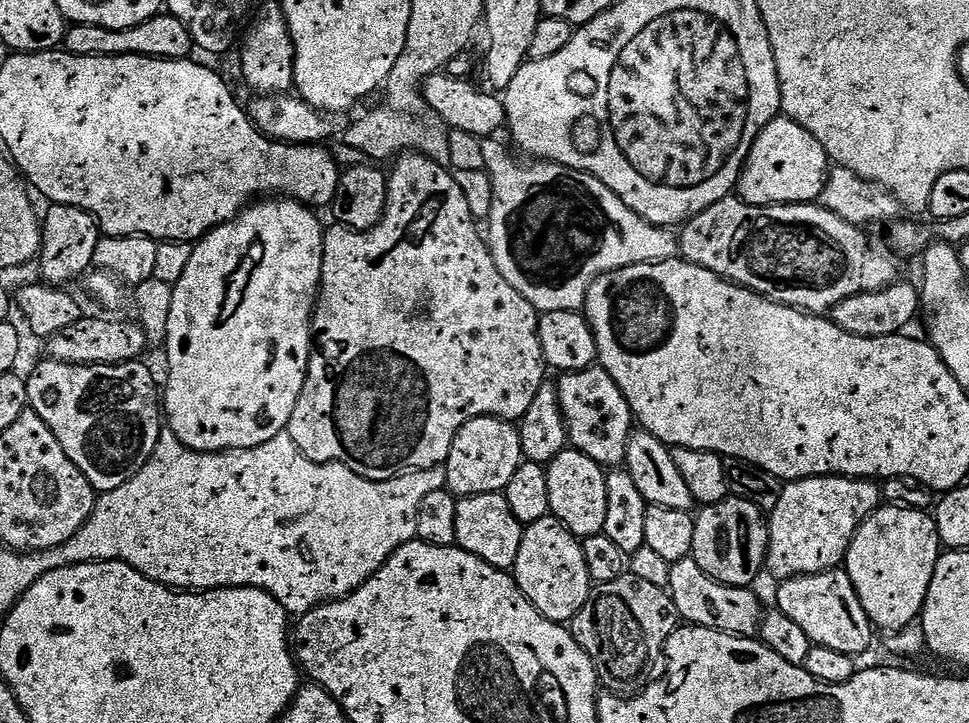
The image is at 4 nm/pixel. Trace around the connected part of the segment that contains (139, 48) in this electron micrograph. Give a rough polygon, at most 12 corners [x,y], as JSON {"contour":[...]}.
{"contour":[[157,14],[117,32],[72,24],[62,48],[75,56],[187,60],[190,30]]}

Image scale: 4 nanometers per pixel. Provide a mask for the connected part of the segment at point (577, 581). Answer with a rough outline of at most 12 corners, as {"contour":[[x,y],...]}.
{"contour":[[551,514],[525,527],[514,575],[567,625],[594,592],[583,543]]}

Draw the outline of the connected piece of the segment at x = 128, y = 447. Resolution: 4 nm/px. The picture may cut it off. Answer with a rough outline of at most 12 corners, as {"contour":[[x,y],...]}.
{"contour":[[44,361],[28,402],[97,493],[146,466],[162,392],[144,362]]}

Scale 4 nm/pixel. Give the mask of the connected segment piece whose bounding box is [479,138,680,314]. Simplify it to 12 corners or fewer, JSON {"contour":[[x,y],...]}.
{"contour":[[479,141],[486,243],[537,313],[677,259],[588,172]]}

